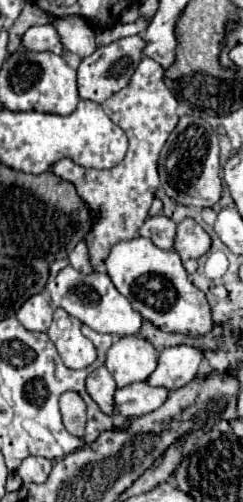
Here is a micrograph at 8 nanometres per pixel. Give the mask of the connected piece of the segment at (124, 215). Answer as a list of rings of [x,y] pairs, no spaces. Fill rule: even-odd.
[[[143,57],[129,85],[119,93],[115,93],[113,97],[109,97],[105,103],[101,103],[107,117],[115,125],[119,125],[129,139],[129,149],[125,159],[111,169],[87,169],[67,157],[53,165],[53,173],[73,183],[81,199],[95,213],[99,213],[99,221],[93,225],[91,233],[85,239],[95,269],[103,265],[115,243],[123,239],[131,239],[147,219],[147,211],[151,207],[155,191],[159,189],[159,173],[157,173],[159,151],[179,121],[177,105],[179,103],[175,95],[167,89],[163,81],[163,69],[159,67],[159,63],[155,63],[149,57]]]

